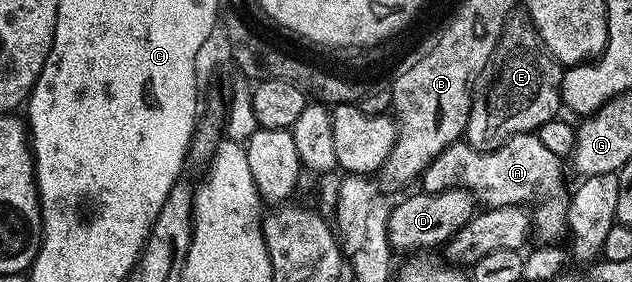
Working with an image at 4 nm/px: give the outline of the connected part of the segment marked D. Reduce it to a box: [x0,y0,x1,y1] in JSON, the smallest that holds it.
[388,188,477,254]

